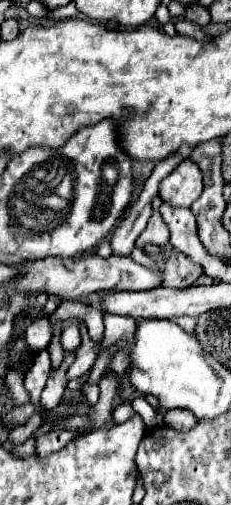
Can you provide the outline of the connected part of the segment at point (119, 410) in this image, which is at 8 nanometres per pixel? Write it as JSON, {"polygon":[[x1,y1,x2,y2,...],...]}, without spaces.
{"polygon":[[121,404,116,407,116,411,113,410,114,423,120,424,136,414,135,410,130,404]]}

